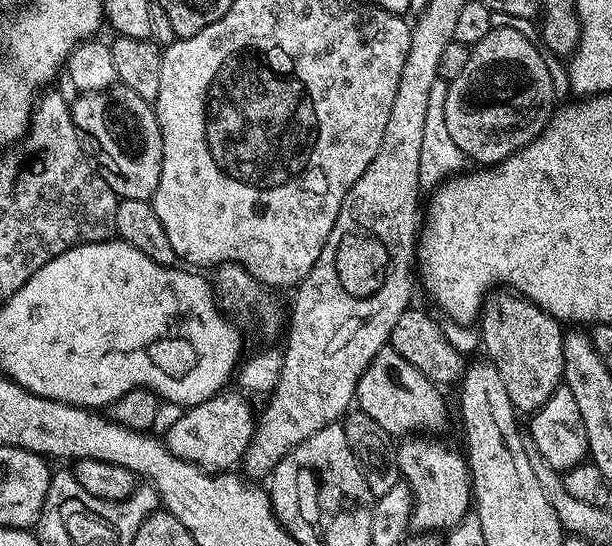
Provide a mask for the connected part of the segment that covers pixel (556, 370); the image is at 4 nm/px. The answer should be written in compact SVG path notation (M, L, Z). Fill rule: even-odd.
M495 290L484 303L481 313L481 344L485 350L487 347L486 359L495 365L505 382L505 390L509 390L511 405L520 413L538 412L561 384L565 332L559 328L562 328L560 321L519 294Z

